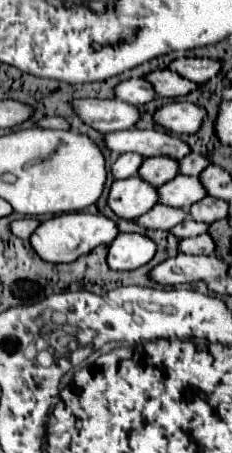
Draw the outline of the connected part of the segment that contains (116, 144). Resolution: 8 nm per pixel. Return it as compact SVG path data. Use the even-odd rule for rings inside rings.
M133 128L123 132L111 132L111 134L105 134L105 144L113 154L139 152L139 154L145 154L145 158L169 156L169 158L181 160L187 154L191 154L191 148L187 142L161 130Z

